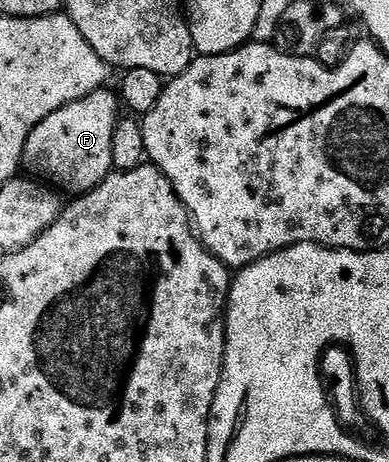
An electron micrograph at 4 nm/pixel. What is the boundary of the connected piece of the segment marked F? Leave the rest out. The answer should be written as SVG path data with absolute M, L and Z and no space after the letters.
M102 88L51 112L29 134L21 165L34 179L69 196L94 190L113 170L111 140L119 121L119 98L109 88Z

